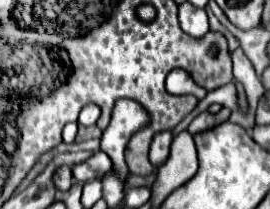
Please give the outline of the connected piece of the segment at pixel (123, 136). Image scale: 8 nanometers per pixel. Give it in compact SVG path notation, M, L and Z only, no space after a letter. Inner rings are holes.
M135 100L115 102L111 122L103 130L103 136L101 136L101 150L105 150L111 156L113 166L121 174L123 180L129 176L125 156L123 156L125 146L135 132L139 132L143 126L147 126L149 120L151 118L149 118L147 110L143 110L143 106L139 106L139 102L135 102Z

